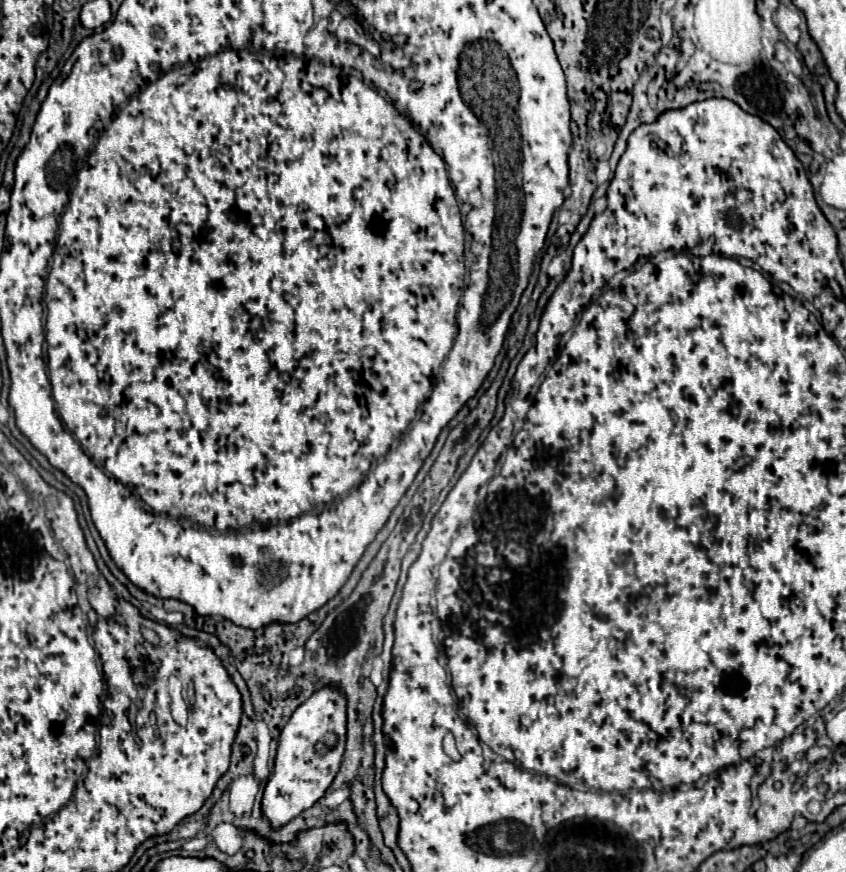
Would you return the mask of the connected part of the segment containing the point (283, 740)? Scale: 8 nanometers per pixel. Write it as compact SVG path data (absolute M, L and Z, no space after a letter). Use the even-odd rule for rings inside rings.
M324 686L298 706L284 726L278 742L276 766L266 782L262 800L262 812L274 828L284 826L288 820L310 808L332 784L346 746L346 706L348 700L336 686ZM318 742L324 744L322 750L316 750Z

